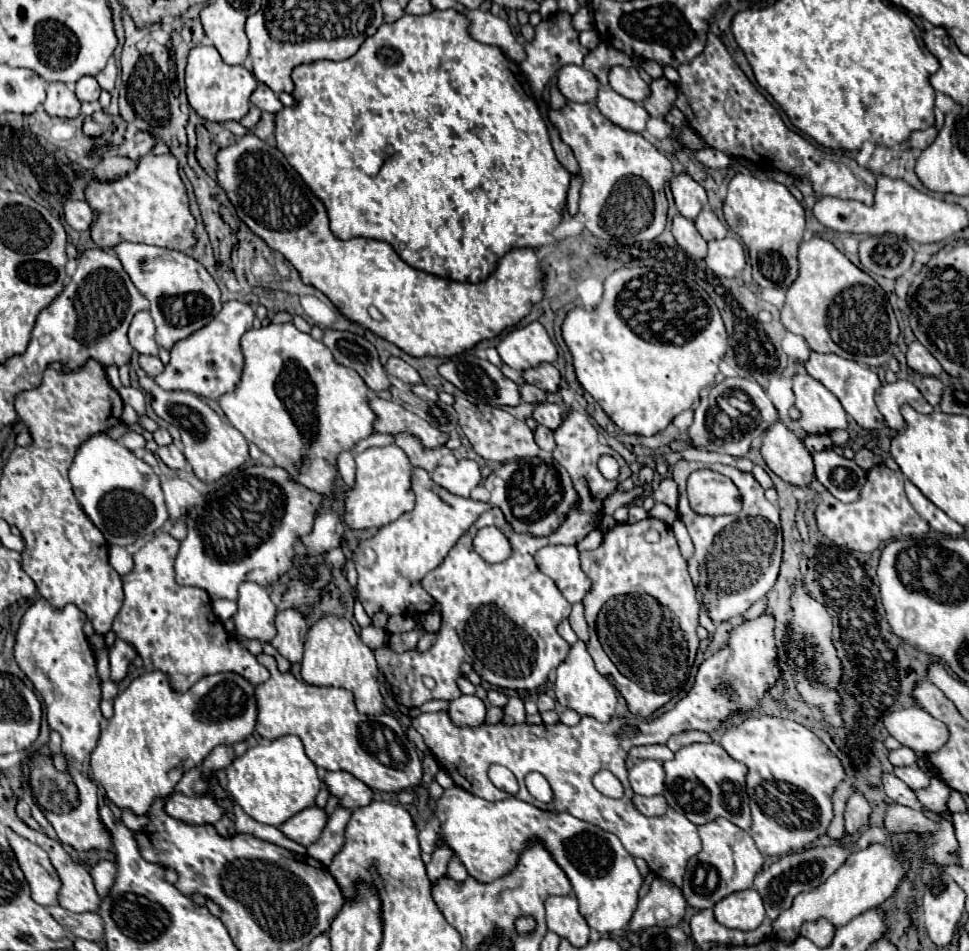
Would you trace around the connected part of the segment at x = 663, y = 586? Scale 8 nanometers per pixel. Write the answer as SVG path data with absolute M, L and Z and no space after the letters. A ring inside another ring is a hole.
M647 517L635 525L623 523L605 531L601 547L581 553L581 567L593 581L591 593L583 599L585 619L591 633L587 651L595 661L597 671L607 675L615 689L619 689L619 693L625 697L629 711L648 718L653 711L667 705L671 695L679 695L699 649L697 589L689 577L677 539L667 523L653 517ZM649 529L659 531L661 539L657 543L649 543L645 539ZM681 629L685 633L681 633Z

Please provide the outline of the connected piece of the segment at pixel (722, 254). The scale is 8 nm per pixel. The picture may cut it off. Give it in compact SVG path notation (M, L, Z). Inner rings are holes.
M735 237L709 241L709 253L705 257L705 263L709 269L713 269L715 275L723 275L729 279L737 277L747 265L743 245Z

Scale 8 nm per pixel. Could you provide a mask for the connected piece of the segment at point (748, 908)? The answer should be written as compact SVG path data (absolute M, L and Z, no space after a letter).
M755 889L731 893L713 907L713 913L721 925L741 931L753 931L765 919L765 907Z

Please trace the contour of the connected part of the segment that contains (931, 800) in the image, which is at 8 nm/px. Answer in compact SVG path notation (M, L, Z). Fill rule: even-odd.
M933 777L929 787L925 789L919 789L915 795L919 799L919 803L931 811L931 813L937 813L937 815L943 815L943 811L947 809L947 799L951 795L953 789L949 789L949 785L945 785L945 781L941 781L939 777Z

